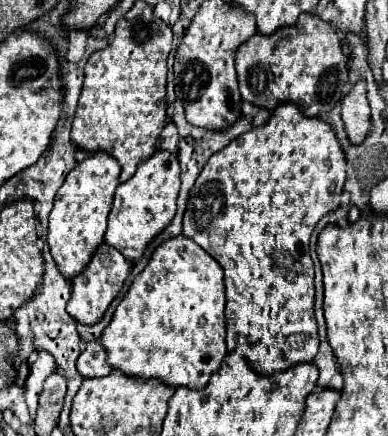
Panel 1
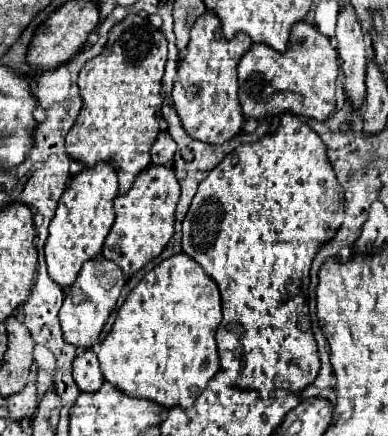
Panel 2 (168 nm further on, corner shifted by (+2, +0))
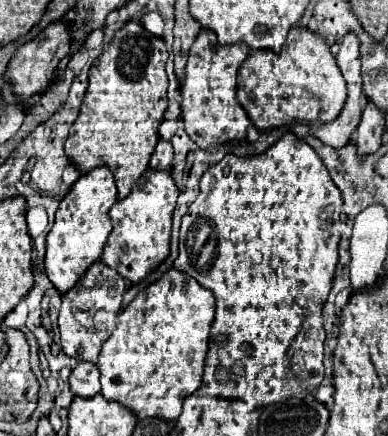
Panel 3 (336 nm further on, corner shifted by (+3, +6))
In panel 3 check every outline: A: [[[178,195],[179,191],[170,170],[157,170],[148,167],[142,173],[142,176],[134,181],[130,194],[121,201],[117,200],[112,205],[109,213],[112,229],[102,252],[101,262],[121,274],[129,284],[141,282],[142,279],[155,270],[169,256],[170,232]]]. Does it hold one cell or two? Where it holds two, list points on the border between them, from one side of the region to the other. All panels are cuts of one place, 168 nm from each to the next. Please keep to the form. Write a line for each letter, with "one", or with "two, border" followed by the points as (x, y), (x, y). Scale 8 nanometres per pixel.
A: one

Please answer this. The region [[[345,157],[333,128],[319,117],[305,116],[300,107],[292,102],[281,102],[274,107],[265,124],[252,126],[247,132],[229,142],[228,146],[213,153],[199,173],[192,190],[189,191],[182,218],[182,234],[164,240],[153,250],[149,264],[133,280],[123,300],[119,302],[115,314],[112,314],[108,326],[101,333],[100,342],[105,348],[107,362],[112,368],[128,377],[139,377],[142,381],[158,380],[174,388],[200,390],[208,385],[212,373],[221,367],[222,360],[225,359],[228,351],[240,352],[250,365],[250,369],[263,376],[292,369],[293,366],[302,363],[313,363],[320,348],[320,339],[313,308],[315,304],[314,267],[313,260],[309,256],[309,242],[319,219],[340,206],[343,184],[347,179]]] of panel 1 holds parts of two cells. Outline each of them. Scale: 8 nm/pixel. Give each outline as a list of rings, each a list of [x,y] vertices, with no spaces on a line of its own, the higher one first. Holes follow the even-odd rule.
[[[281,102],[265,124],[252,126],[213,153],[189,191],[182,233],[221,265],[226,289],[227,349],[240,352],[254,373],[267,376],[302,363],[313,363],[319,351],[309,242],[319,219],[340,206],[347,179],[345,157],[327,122],[305,116],[292,102]]]
[[[182,234],[175,235],[167,240],[164,240],[162,244],[159,244],[153,254],[149,264],[145,266],[143,272],[133,280],[129,290],[123,300],[119,302],[115,314],[112,314],[111,321],[103,333],[101,333],[100,342],[106,351],[107,362],[113,369],[117,369],[128,377],[139,377],[142,381],[158,380],[165,382],[165,385],[176,387],[182,387],[186,389],[200,390],[204,389],[204,386],[208,385],[209,379],[212,377],[212,373],[216,372],[221,367],[222,360],[225,359],[225,355],[228,353],[226,344],[226,331],[227,322],[225,316],[226,310],[226,289],[224,285],[224,272],[221,269],[221,265],[217,263],[217,260],[213,259],[205,250],[201,249],[201,246],[197,245],[191,238],[185,237]]]

